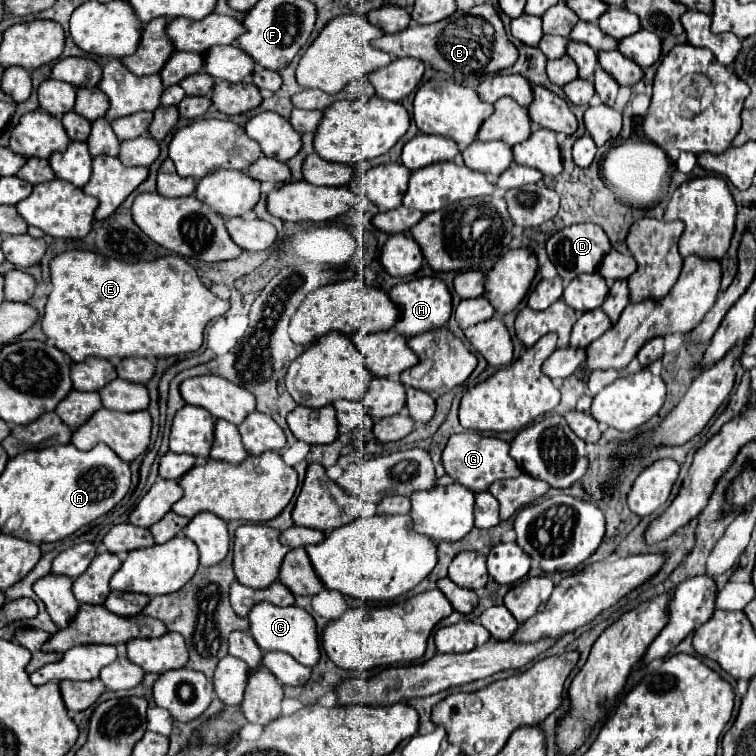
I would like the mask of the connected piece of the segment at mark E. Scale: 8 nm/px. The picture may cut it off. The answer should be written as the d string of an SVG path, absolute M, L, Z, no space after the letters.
M64 251L60 255L56 255L52 259L52 293L48 295L46 307L44 307L44 317L40 319L42 323L42 331L48 339L54 339L54 345L68 353L70 359L74 363L80 363L82 359L94 355L94 357L102 357L102 359L124 359L124 357L168 357L168 355L180 355L180 353L192 353L202 345L202 333L204 327L208 325L210 319L224 315L228 311L228 301L218 299L212 291L208 291L208 287L202 285L202 281L196 275L196 269L180 255L166 255L154 261L136 261L136 263L126 263L126 261L118 261L118 259L110 259L92 251Z

